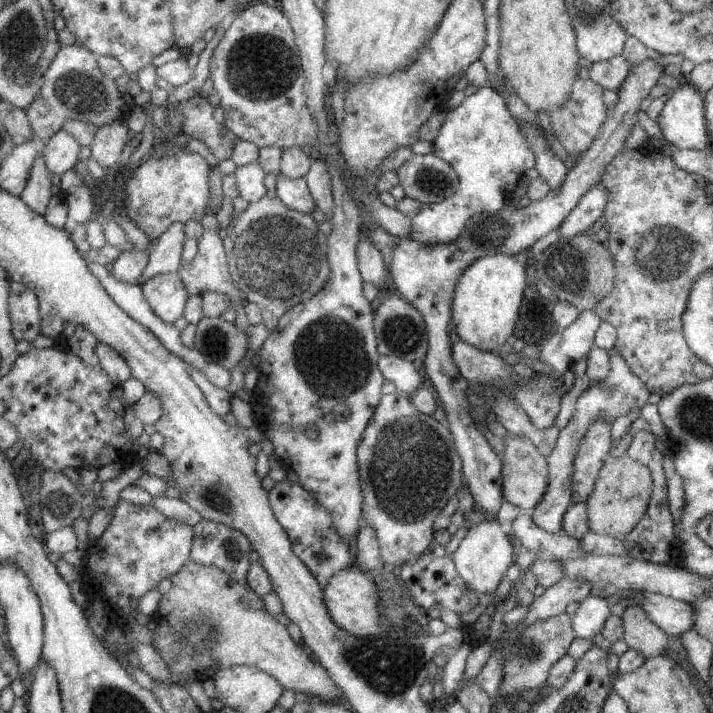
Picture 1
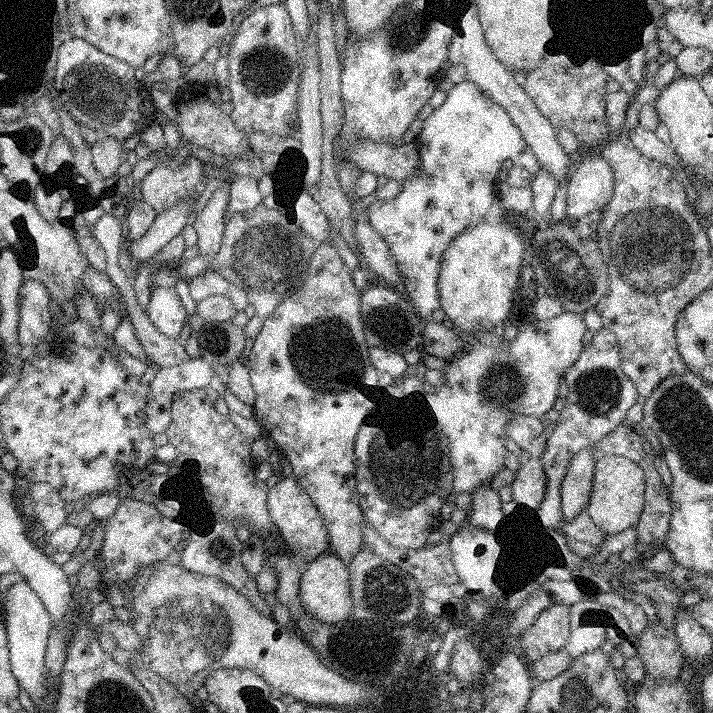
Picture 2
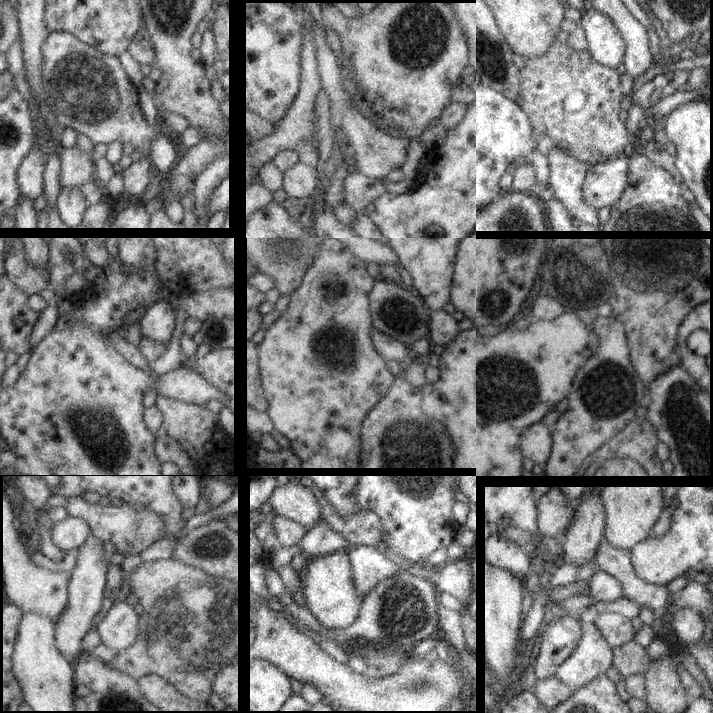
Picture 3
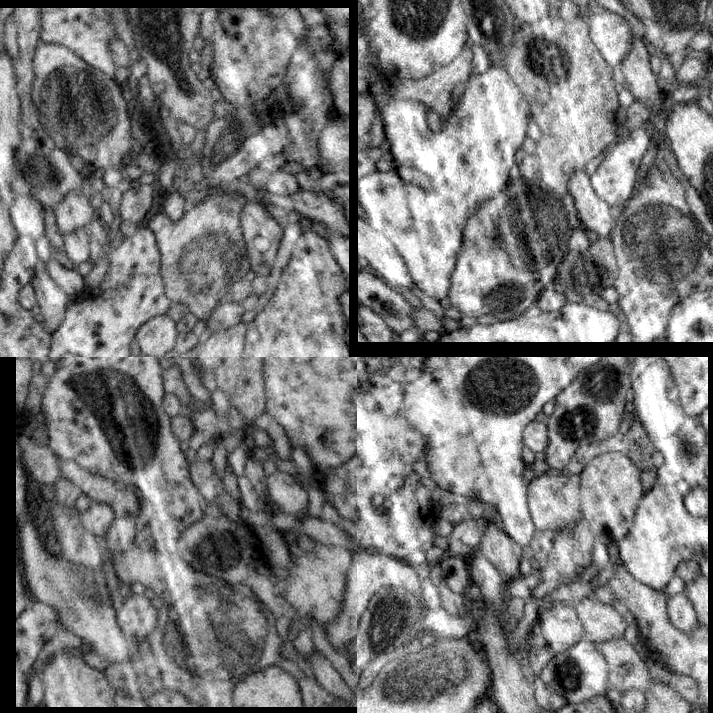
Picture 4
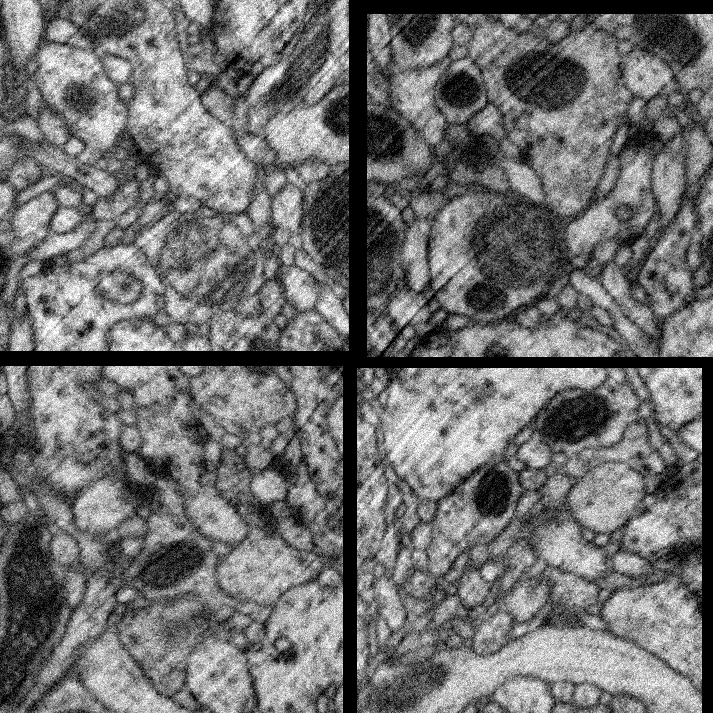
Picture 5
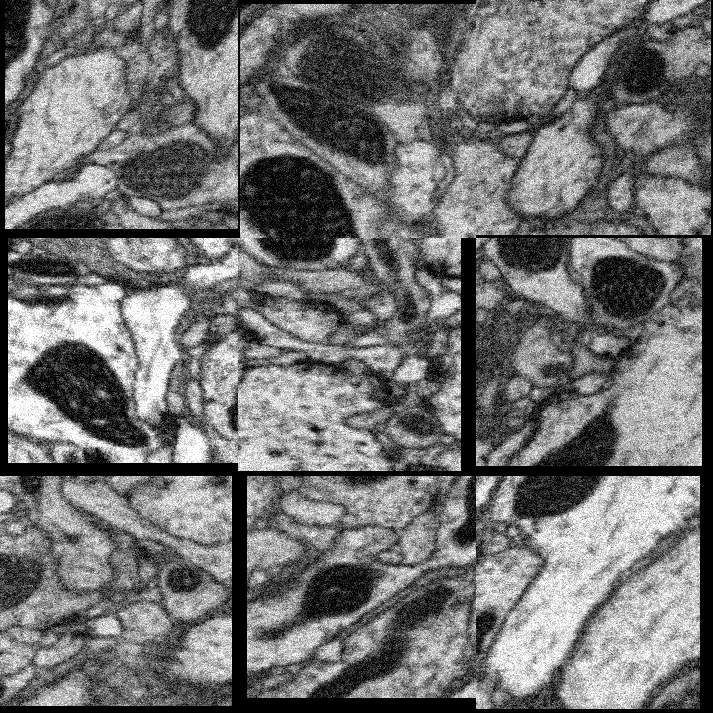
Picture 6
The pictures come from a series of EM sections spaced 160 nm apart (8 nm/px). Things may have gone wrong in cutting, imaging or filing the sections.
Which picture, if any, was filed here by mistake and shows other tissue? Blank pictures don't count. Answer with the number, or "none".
6

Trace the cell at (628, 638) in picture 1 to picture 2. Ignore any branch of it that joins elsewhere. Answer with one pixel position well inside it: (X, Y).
(660, 651)

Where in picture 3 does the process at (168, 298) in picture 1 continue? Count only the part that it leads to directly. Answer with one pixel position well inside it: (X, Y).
(157, 323)

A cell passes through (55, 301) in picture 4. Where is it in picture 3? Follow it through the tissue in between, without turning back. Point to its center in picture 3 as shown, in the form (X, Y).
(38, 250)

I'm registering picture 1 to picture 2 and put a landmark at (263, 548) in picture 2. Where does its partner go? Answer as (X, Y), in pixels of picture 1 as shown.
(266, 548)

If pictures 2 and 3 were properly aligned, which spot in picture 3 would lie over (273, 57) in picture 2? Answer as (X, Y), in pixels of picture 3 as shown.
(276, 54)

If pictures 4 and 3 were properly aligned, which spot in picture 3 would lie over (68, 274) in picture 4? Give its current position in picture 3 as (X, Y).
(62, 251)

